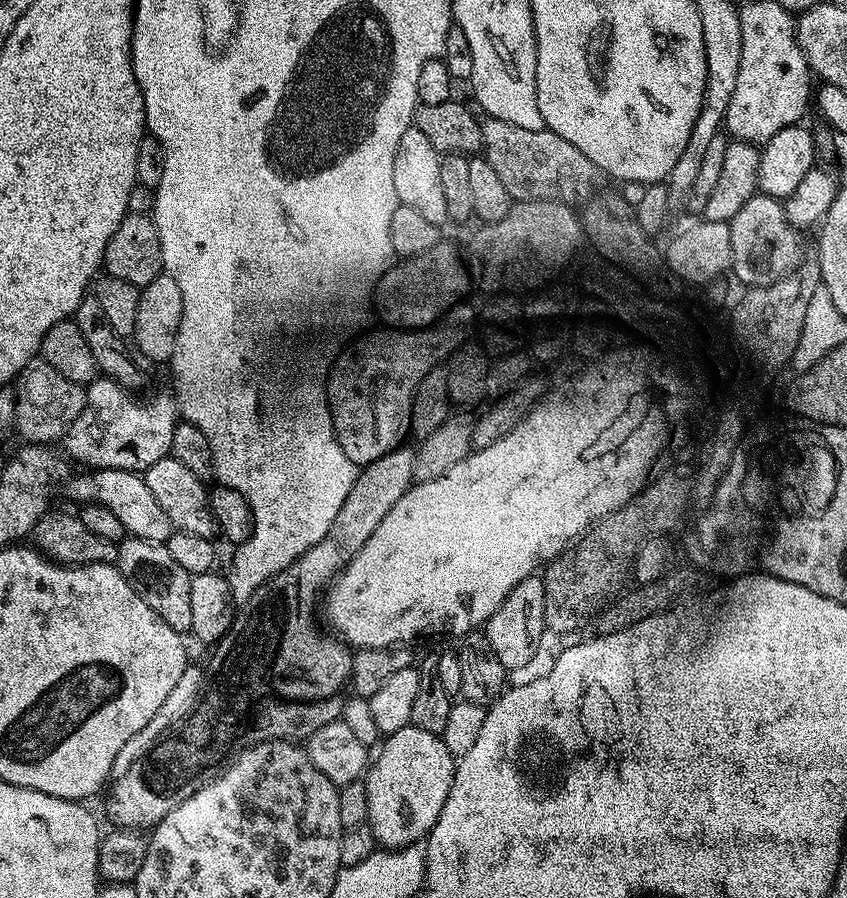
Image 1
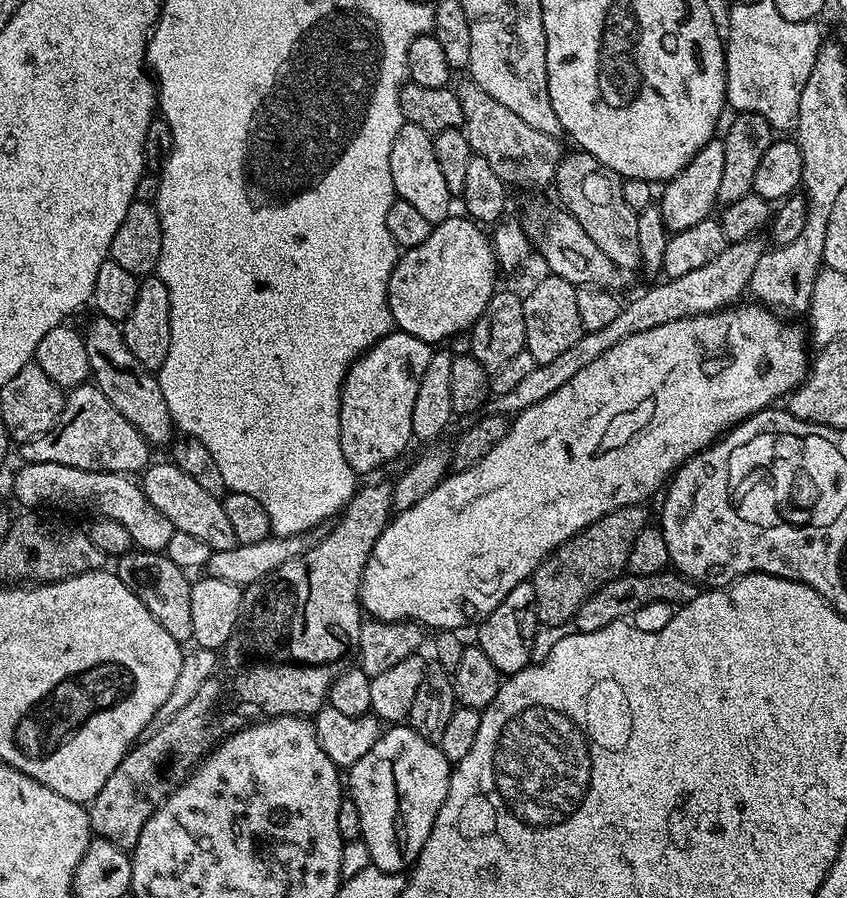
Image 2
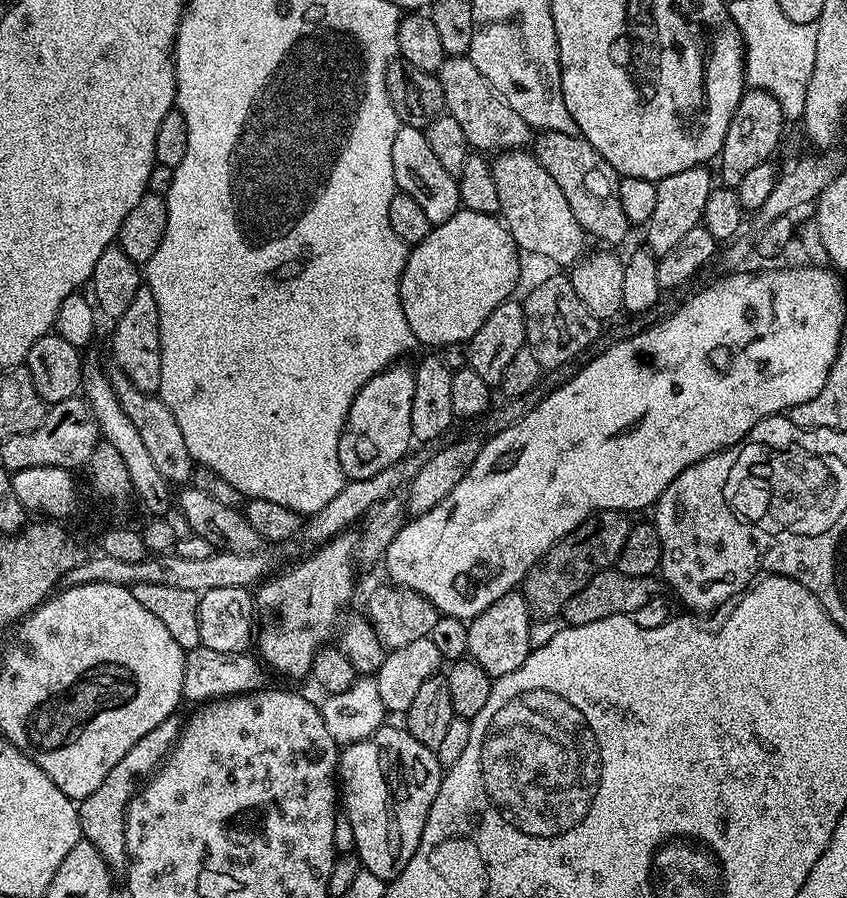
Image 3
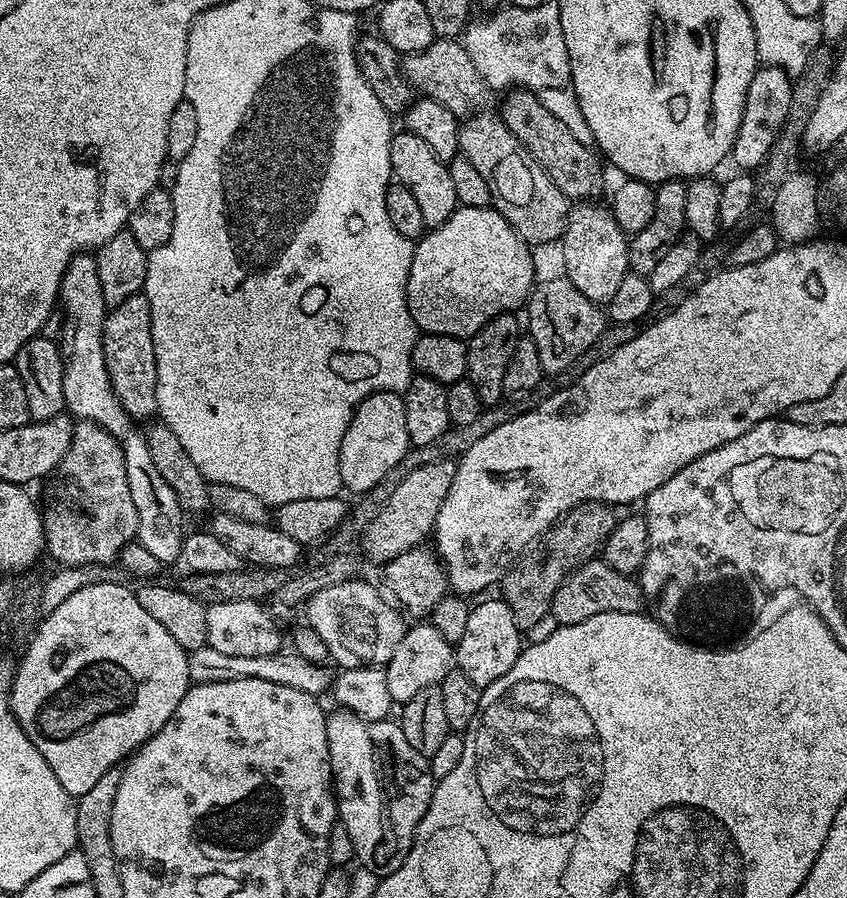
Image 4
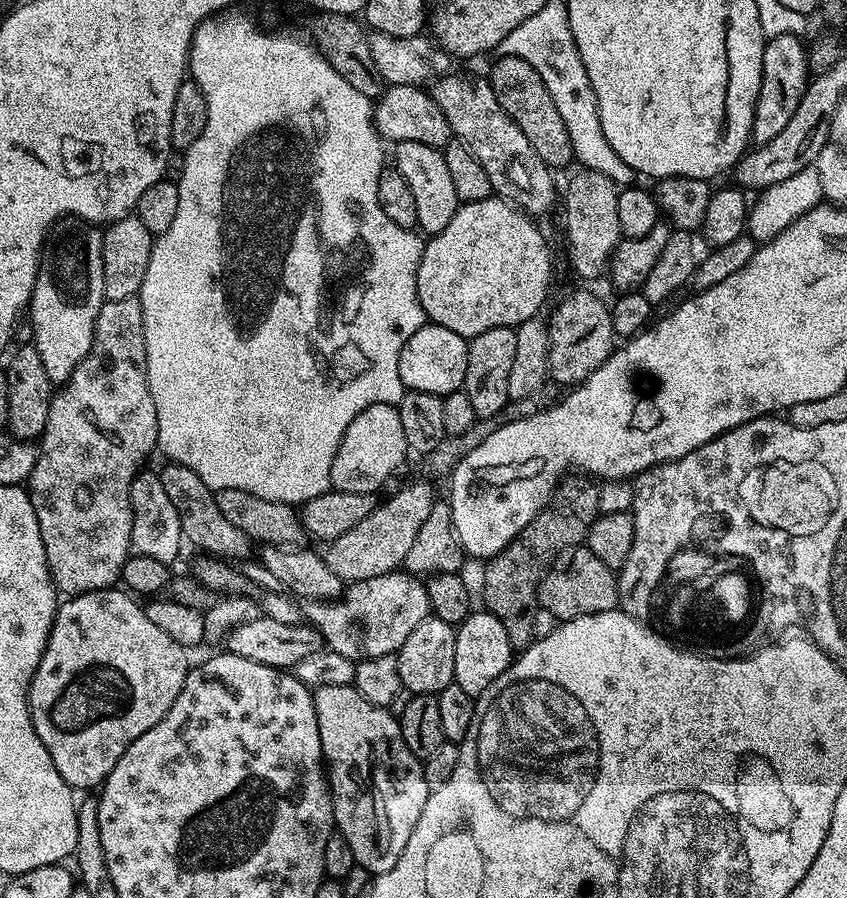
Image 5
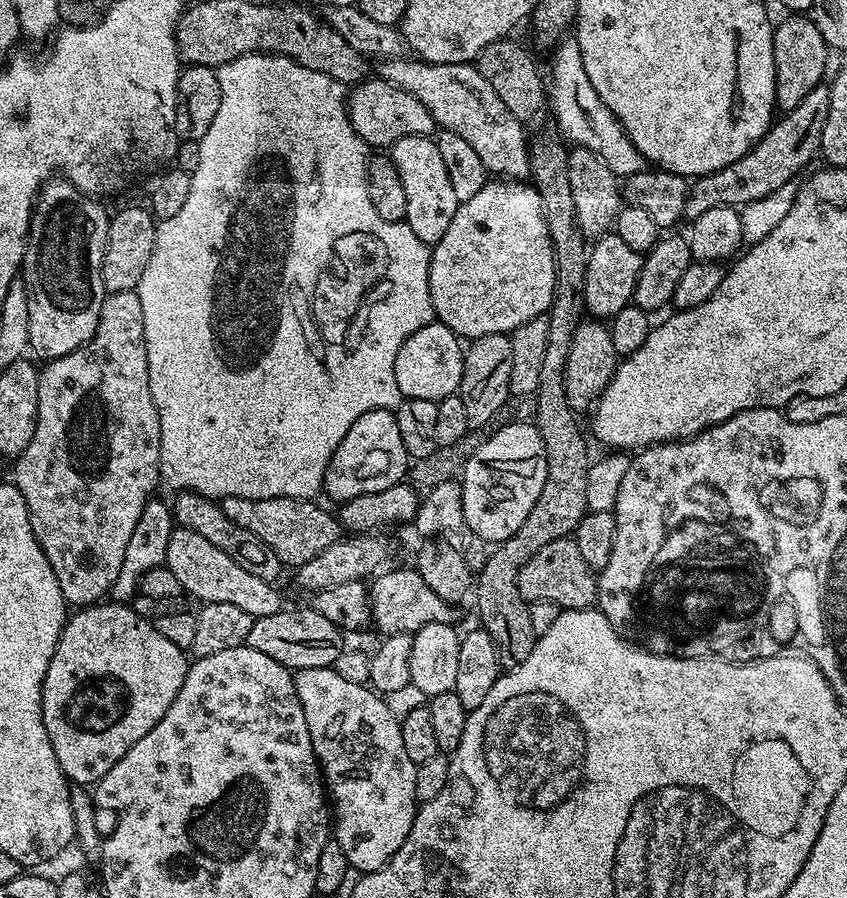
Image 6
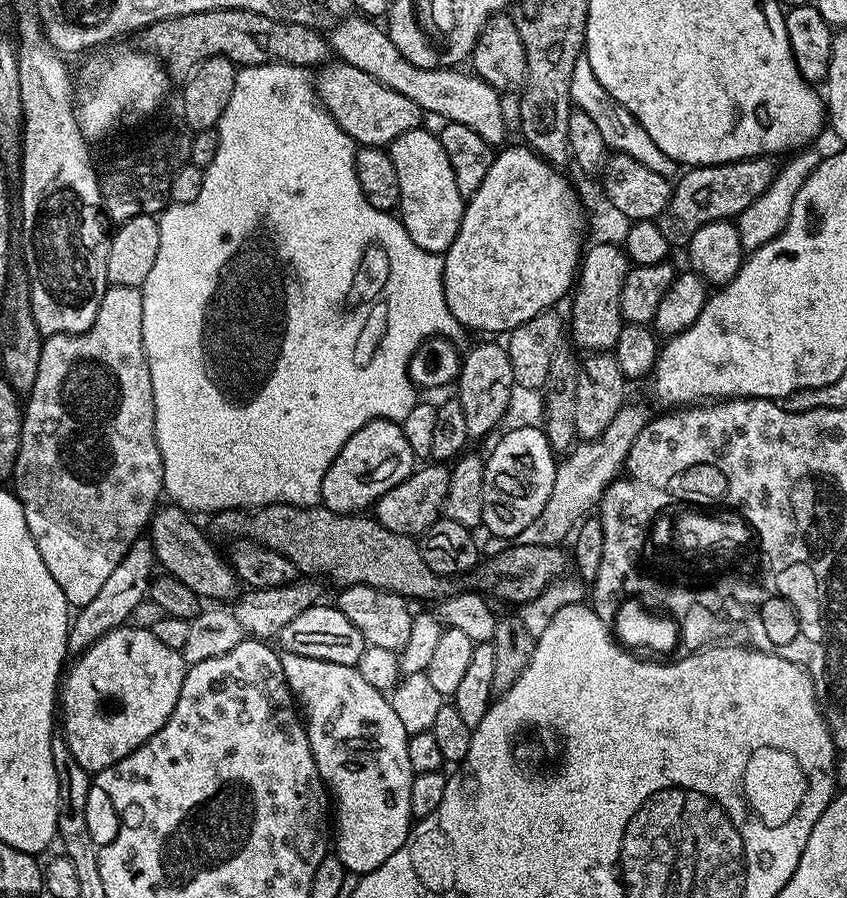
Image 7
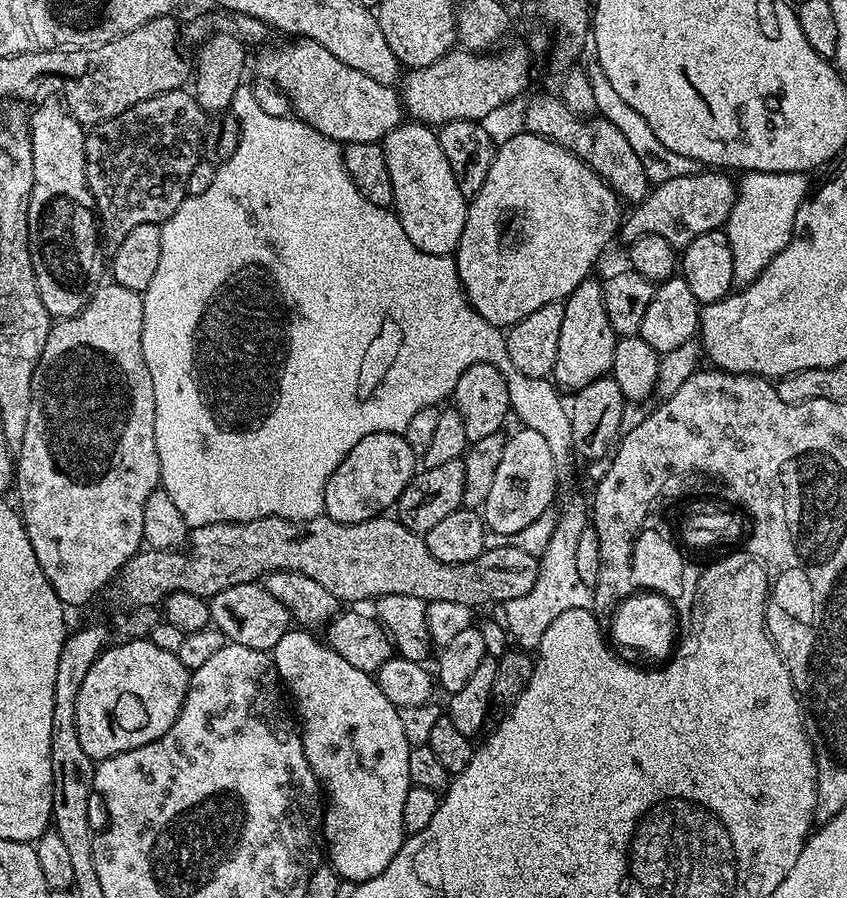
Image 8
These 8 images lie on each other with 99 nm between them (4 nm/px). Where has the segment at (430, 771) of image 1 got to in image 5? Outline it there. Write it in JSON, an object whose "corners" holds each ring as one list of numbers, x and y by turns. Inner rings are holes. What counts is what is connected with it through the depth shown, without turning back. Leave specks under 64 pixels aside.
{"corners":[[352,684,315,689,314,710,318,714,318,738,322,738,328,786,332,790,335,831,346,838,359,867,369,874,390,870,402,850,406,850,406,842,410,842,410,834,414,834,414,826,418,826,422,806,426,806,430,789,424,777,424,765,406,746,399,719,393,713,391,716,388,708,380,708,362,698]]}

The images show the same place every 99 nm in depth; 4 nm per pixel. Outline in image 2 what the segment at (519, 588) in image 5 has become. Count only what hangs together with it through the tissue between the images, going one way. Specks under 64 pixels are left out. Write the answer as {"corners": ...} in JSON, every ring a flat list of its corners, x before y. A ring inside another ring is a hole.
{"corners":[[647,507,619,508,606,513,590,526,576,533,542,560,530,577,534,586,536,619,543,626,568,624,576,612,606,582,625,575,634,538,649,527]]}

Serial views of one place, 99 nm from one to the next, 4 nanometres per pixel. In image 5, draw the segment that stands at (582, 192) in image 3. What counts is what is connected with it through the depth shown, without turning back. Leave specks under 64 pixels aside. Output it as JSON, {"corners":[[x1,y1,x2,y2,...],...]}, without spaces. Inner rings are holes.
{"corners":[[500,56,497,61,492,68,490,83,494,98,498,98,498,106,502,106,518,130,526,134,526,142,534,146,534,154,538,154,544,164,553,170,564,168,568,163,571,165,574,157,570,134,566,134,566,122,562,122,562,114,558,114,558,106,554,106,554,98,550,98,546,82,538,78,538,70,517,56]]}

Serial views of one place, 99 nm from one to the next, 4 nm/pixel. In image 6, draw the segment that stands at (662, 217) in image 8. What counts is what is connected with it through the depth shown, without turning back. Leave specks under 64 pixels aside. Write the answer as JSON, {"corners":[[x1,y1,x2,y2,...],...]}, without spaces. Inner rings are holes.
{"corners":[[821,86,810,90,798,106,787,109,784,116,775,121,768,133,742,158,730,162,730,166,722,166,722,170,714,170,705,176,697,176,691,181,688,198,684,207,684,215,689,221,698,218,698,214,706,214,706,210,714,210,714,206,730,206,740,208,750,202,758,202,758,198,766,198,766,194,774,194,778,186,786,186,786,182,796,180,799,172,820,152,822,142,822,126,826,126,826,114,830,110,830,98,827,87]]}

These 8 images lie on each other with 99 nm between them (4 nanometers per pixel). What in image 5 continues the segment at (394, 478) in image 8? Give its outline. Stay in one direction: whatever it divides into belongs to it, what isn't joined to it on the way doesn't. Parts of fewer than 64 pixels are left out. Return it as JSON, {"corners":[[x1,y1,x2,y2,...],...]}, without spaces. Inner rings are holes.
{"corners":[[368,404,362,414,346,426,334,462,330,466,332,488,338,492,379,493,379,488,392,476,392,471,409,455,406,434,402,434,400,409,395,404]]}

